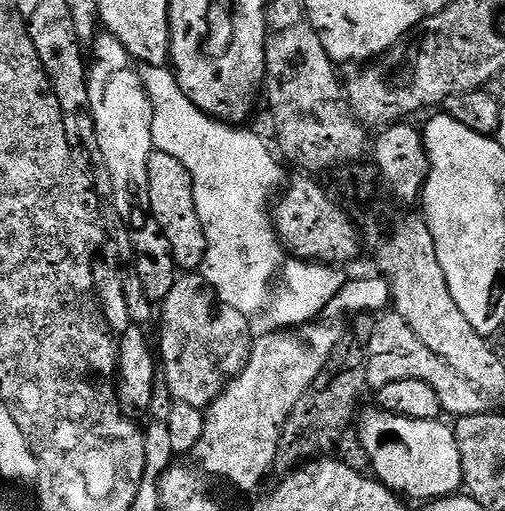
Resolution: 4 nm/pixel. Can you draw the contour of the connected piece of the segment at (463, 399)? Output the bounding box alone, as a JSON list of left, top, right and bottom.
[367,311,487,418]

